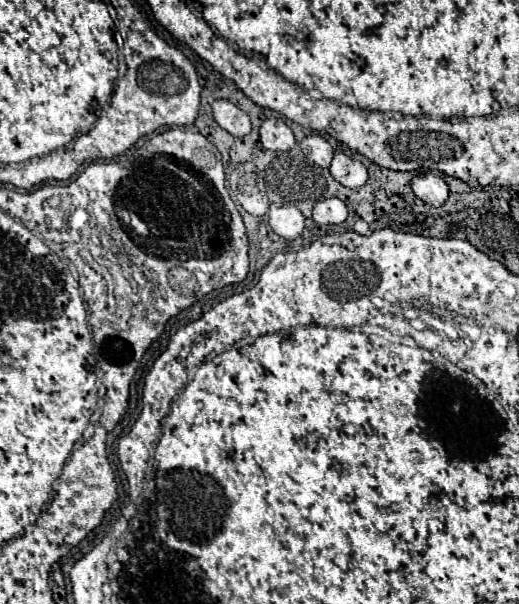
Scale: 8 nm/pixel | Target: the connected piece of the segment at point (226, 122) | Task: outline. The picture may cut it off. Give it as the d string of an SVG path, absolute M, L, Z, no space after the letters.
M216 100L212 104L212 114L218 126L228 130L232 136L246 136L252 130L250 116L228 100Z

